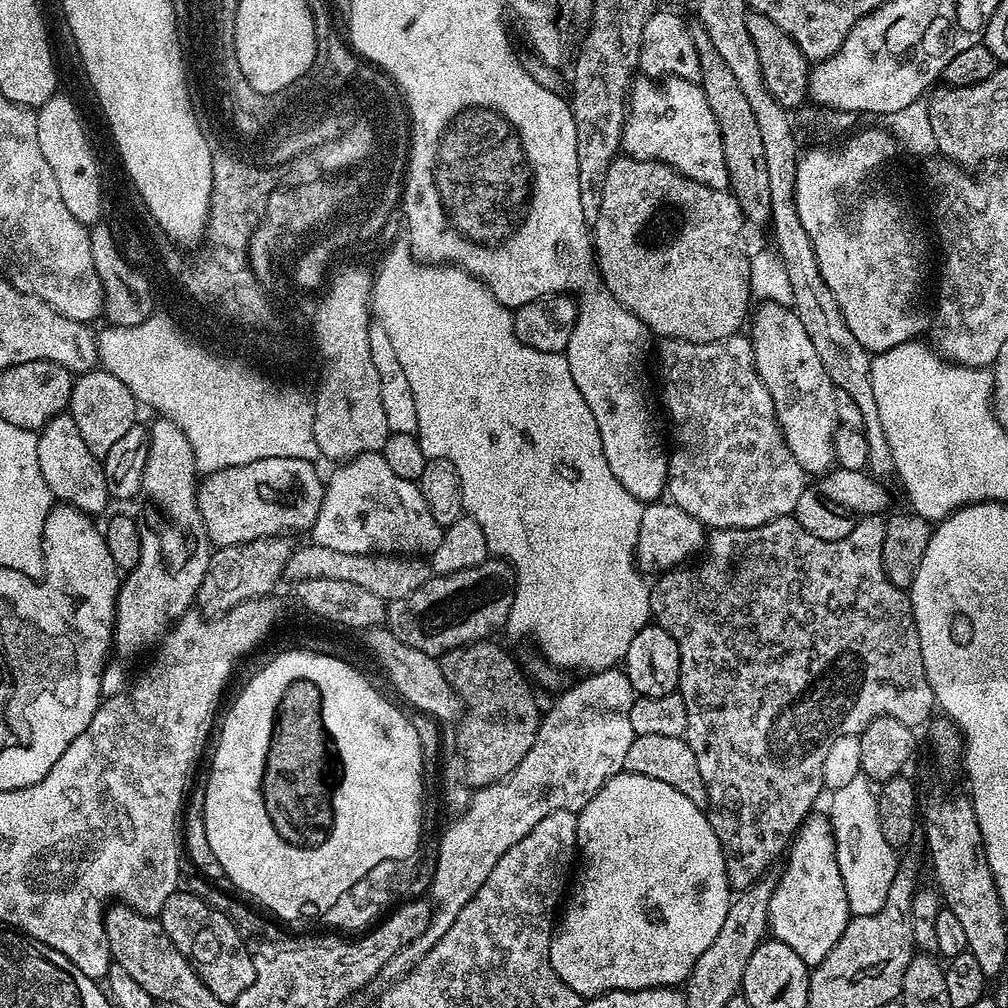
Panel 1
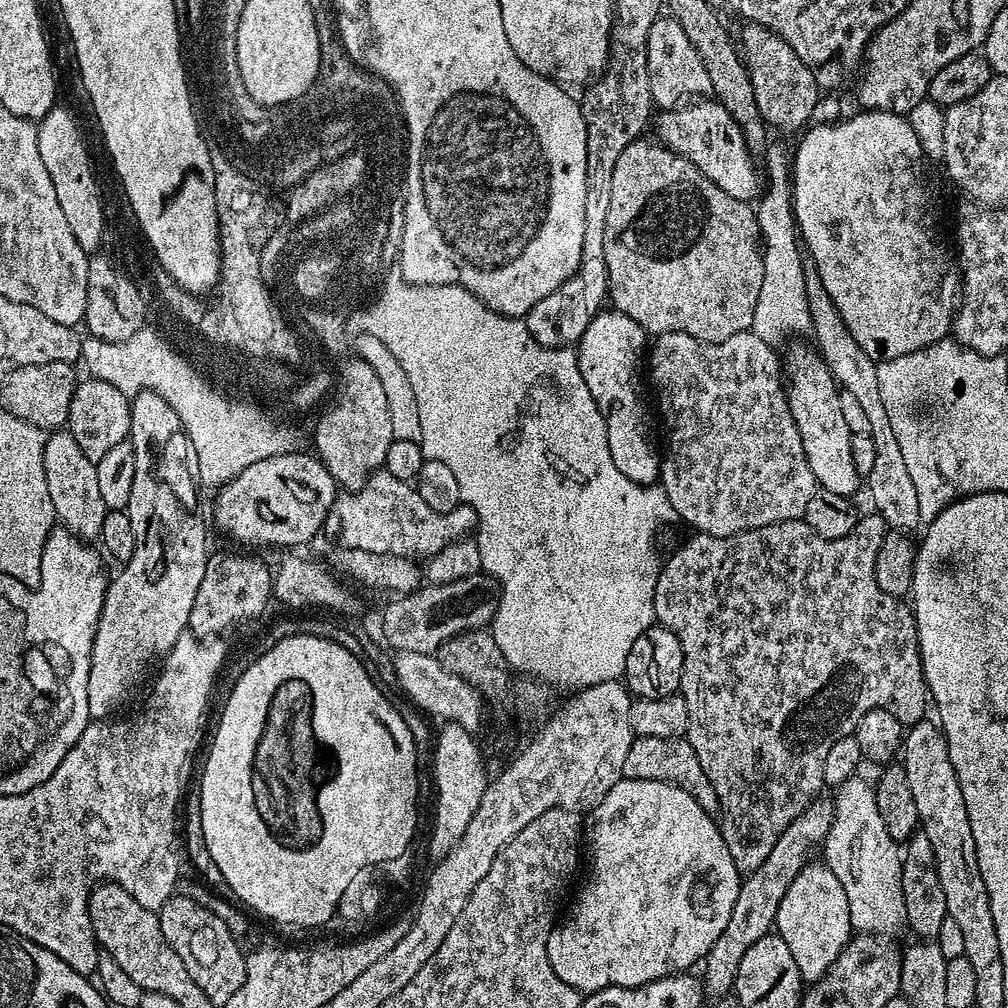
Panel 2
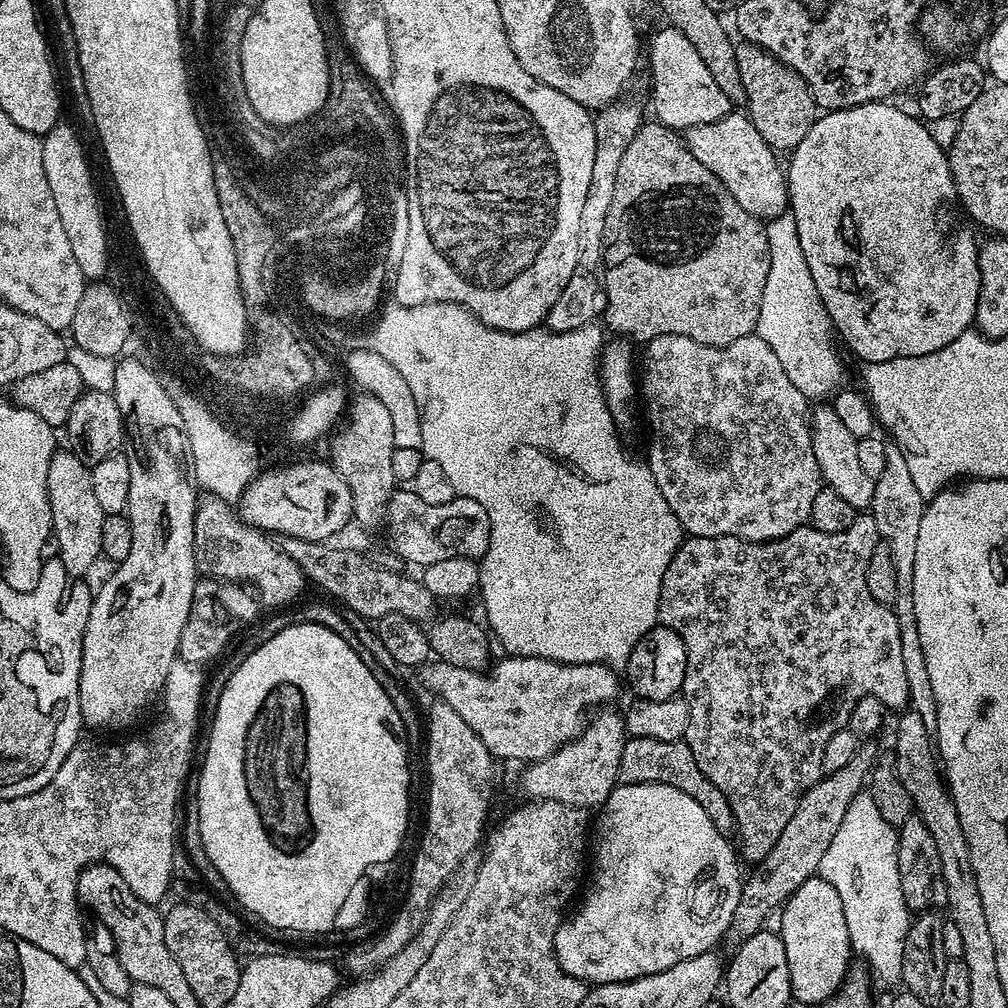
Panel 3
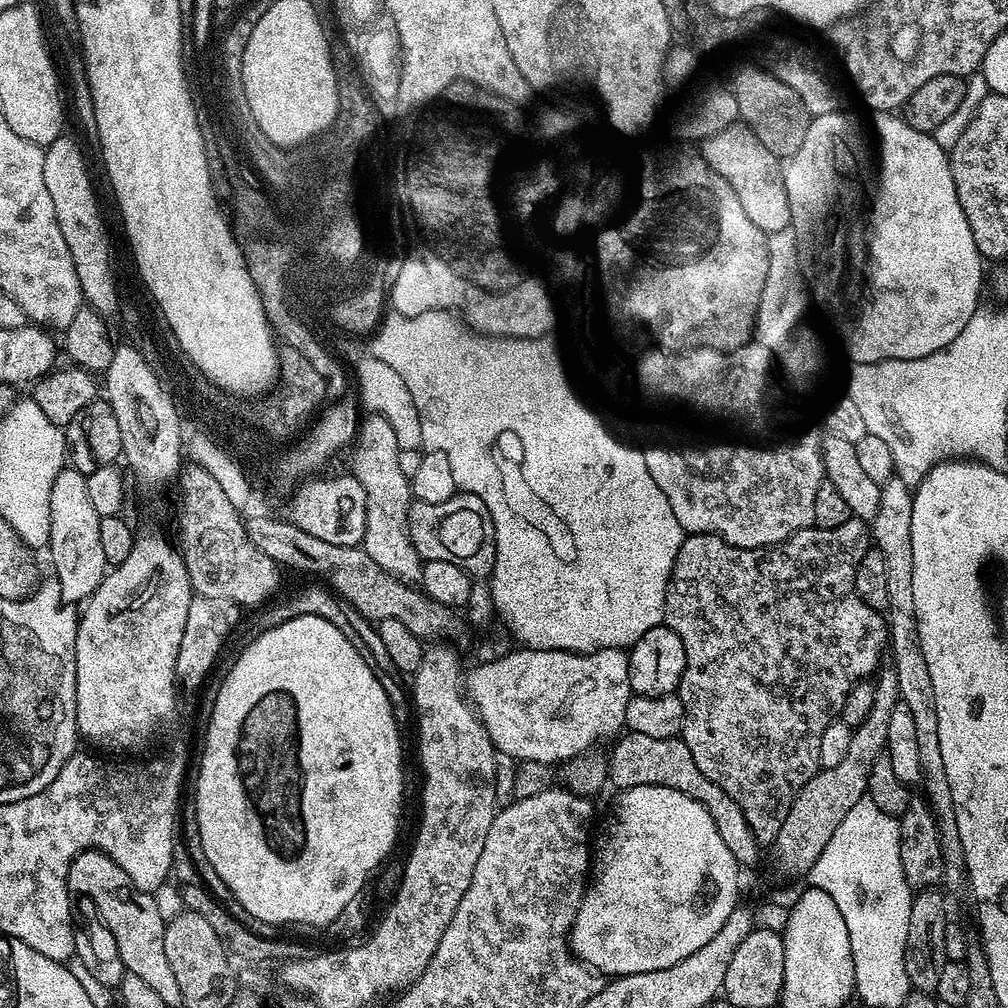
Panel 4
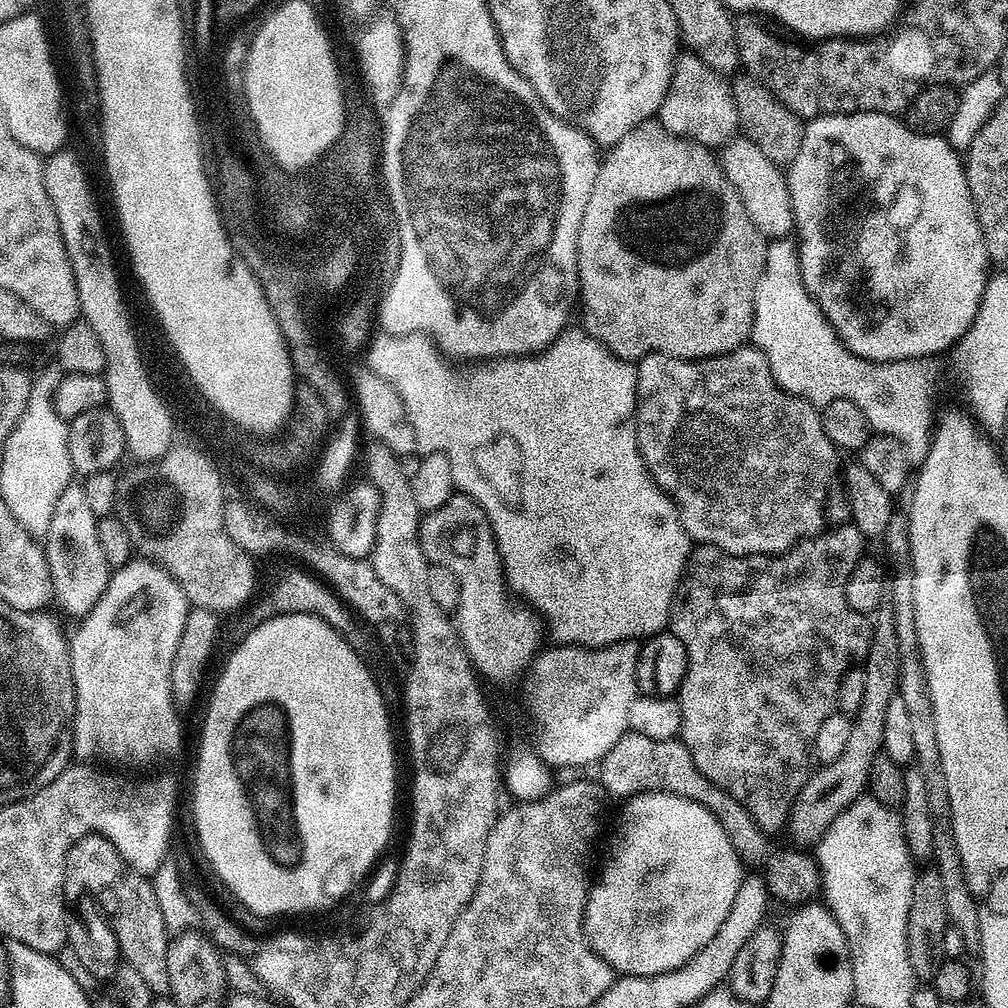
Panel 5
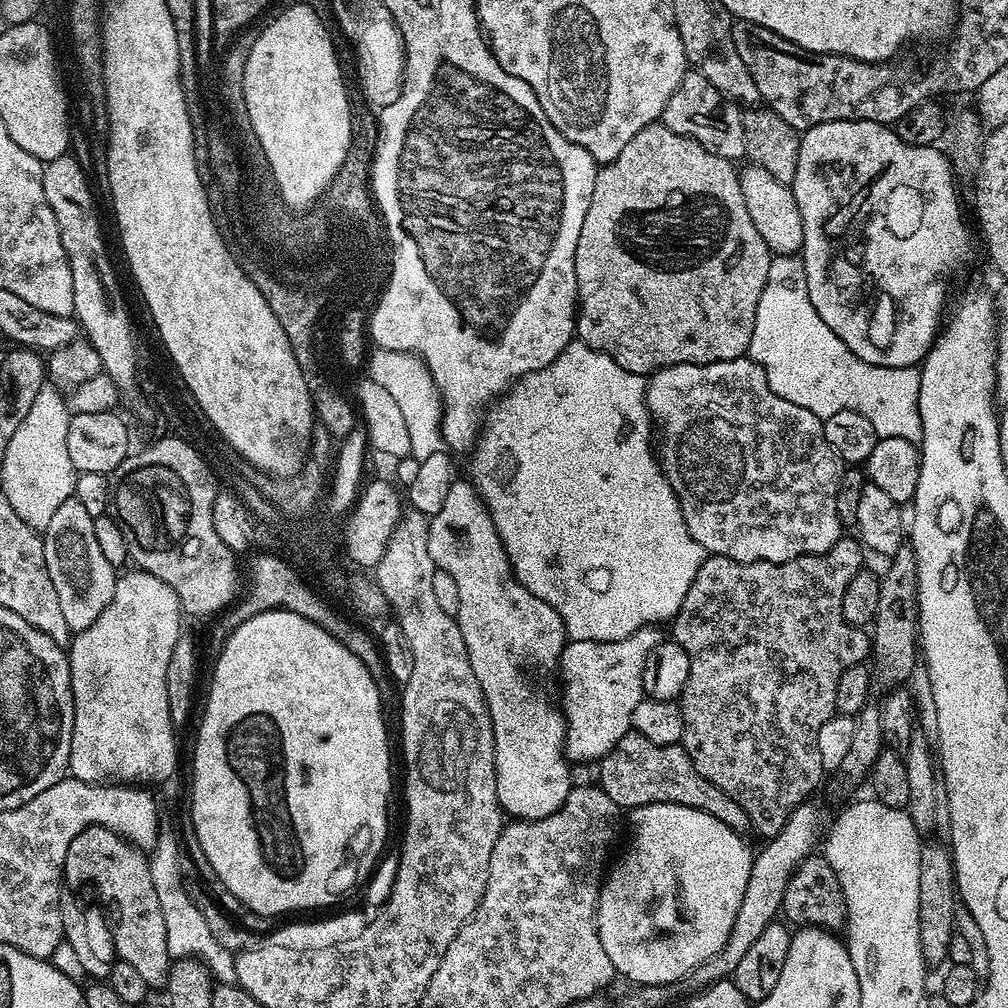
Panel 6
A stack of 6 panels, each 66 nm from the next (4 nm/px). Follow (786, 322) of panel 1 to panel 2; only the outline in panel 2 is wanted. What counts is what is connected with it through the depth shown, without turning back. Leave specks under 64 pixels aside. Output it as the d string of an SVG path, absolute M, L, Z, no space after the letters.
M796 344L782 356L782 376L786 381L790 414L798 426L798 434L802 434L802 450L806 454L806 462L810 462L817 485L830 490L830 494L852 498L856 487L859 484L861 487L862 477L855 470L851 453L853 434L846 426L839 406L842 392L819 352L809 348Z

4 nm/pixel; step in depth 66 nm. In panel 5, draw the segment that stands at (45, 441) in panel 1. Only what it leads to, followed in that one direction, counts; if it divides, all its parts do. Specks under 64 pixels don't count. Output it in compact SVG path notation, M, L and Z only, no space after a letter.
M73 482L62 492L62 498L58 498L58 506L54 506L54 518L50 518L50 526L42 544L44 557L50 566L55 603L60 603L75 618L85 616L96 605L98 598L102 598L108 585L110 569L102 555L102 546L98 546L97 519L94 510L90 510L86 502L83 487Z

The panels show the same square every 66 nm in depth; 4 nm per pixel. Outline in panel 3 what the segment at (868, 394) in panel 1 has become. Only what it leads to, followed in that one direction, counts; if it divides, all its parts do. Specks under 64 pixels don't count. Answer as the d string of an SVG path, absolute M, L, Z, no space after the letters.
M887 443L884 468L882 474L875 478L875 490L869 509L881 539L887 543L891 556L894 558L898 594L895 596L892 609L898 618L899 633L902 637L902 662L906 671L909 705L911 711L921 715L922 722L932 732L937 726L937 700L934 698L933 686L930 685L930 676L926 669L925 655L922 653L913 602L914 557L925 503L926 498L915 489L910 470L907 469L906 458L902 457L901 448L894 443Z

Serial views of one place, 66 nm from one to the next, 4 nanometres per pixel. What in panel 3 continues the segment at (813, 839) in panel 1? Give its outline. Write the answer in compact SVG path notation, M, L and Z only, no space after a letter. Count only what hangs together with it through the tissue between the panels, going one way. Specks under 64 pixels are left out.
M817 874L794 890L794 894L783 904L779 916L778 931L782 946L786 946L786 962L790 962L793 1001L797 1005L815 1006L838 991L854 960L842 898L838 898L838 890L834 890L830 882Z

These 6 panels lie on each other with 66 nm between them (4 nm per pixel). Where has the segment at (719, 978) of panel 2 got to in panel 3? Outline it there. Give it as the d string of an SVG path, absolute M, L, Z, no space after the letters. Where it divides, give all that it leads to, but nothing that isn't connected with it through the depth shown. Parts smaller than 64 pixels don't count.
M872 742L861 743L854 758L850 758L850 762L842 766L842 770L821 775L820 781L810 786L806 794L802 794L798 806L794 806L790 822L786 822L786 827L782 829L778 842L774 842L770 854L766 854L766 858L762 858L741 883L738 907L734 909L734 918L728 927L727 943L739 946L743 940L761 931L767 925L764 923L771 918L772 911L774 916L777 909L794 894L794 890L802 886L802 882L819 873L822 857L834 834L838 834L838 826L842 826L842 817L850 808L850 802L865 787L877 755L878 748Z

